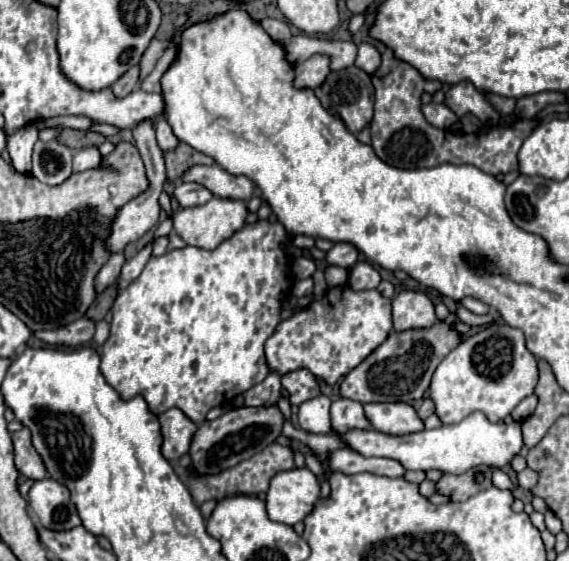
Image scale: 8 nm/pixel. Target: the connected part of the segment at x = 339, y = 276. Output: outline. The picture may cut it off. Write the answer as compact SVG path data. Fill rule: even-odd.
M326 267L324 269L324 277L326 277L328 287L338 287L338 285L344 285L346 283L348 271L342 269L342 267Z

